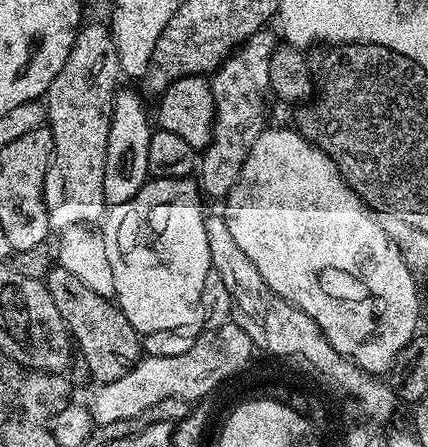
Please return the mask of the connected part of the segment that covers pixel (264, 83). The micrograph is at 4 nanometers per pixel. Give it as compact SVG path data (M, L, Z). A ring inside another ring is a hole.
M271 30L254 32L210 73L209 83L215 103L215 129L211 131L211 141L202 149L197 164L197 183L208 197L225 198L229 194L241 174L241 166L245 166L245 158L253 142L257 142L264 128L268 127L268 97L265 93L269 89L269 62L273 58L276 43L277 36Z

